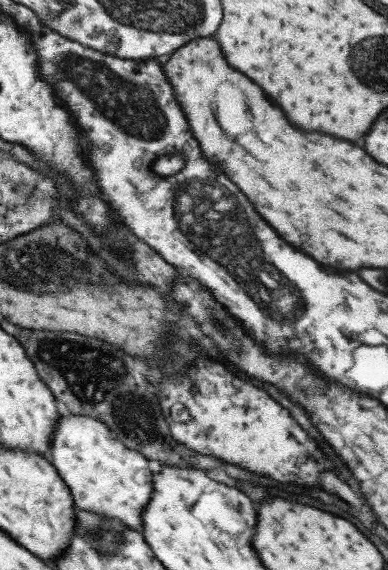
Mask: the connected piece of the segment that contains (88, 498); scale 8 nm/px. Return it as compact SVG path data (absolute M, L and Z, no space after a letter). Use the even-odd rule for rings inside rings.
M70 414L68 418L60 417L58 432L54 437L57 441L53 441L53 465L57 465L61 477L65 477L67 485L73 489L72 494L77 507L106 517L116 517L131 529L143 531L144 511L152 503L154 492L154 474L149 467L149 458L134 449L129 449L122 441L113 437L112 430L100 419Z

